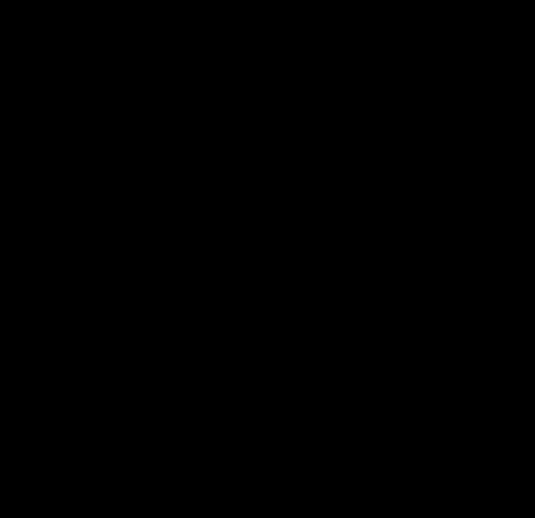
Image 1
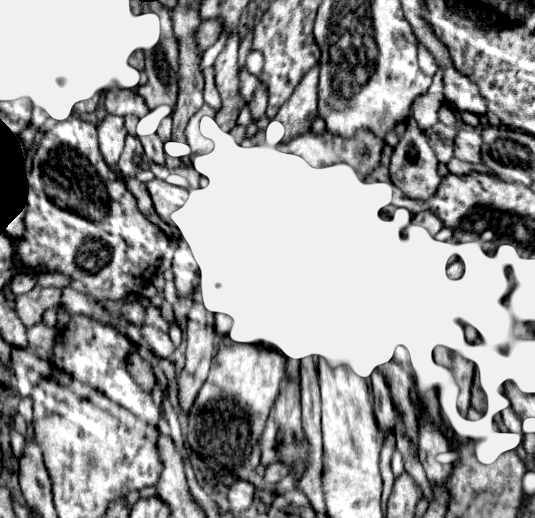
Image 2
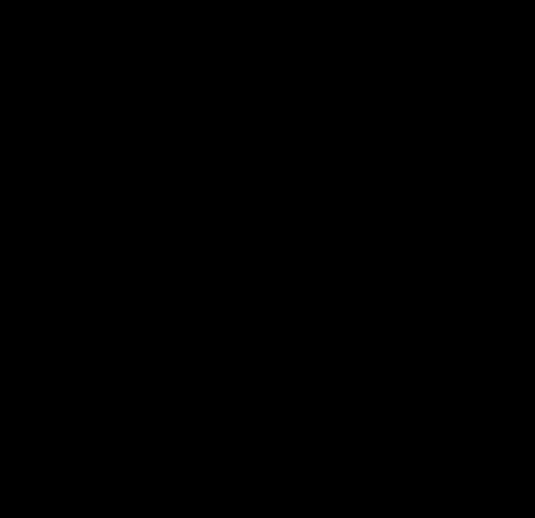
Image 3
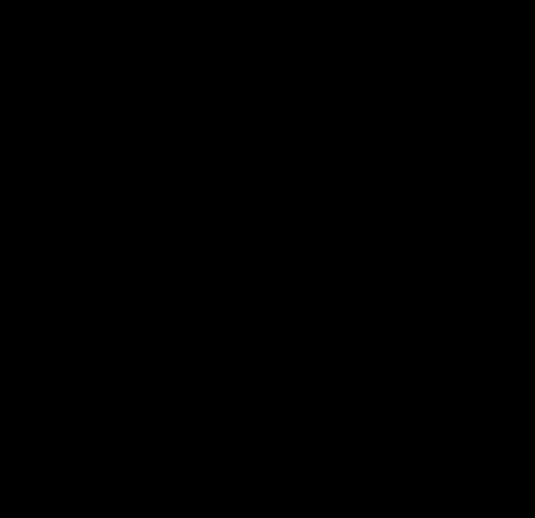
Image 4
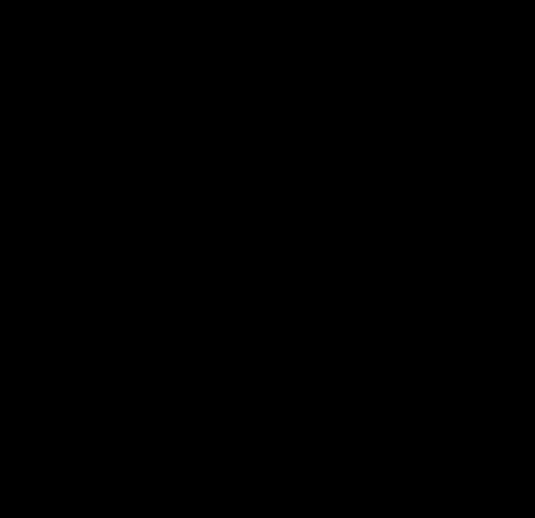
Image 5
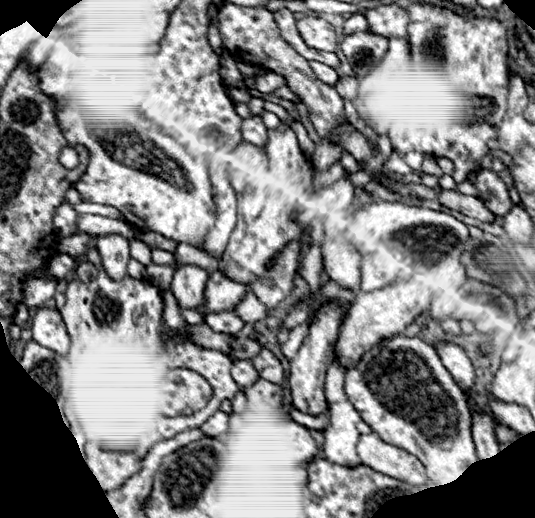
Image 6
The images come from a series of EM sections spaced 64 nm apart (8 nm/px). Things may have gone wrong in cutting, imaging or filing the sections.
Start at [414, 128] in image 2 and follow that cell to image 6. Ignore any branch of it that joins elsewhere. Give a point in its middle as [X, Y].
[187, 285]

